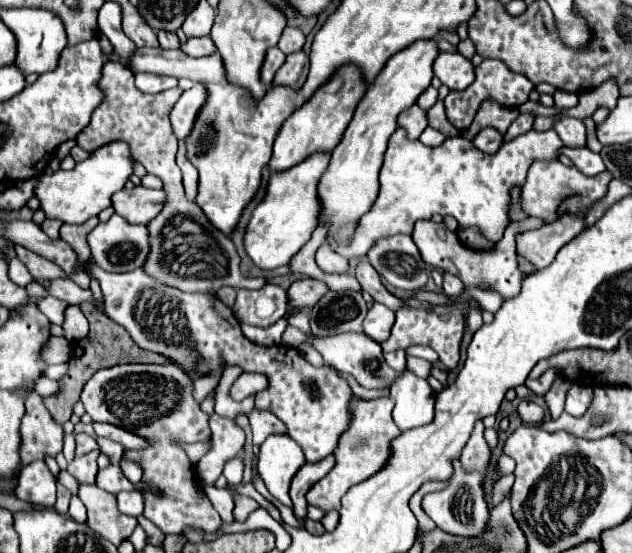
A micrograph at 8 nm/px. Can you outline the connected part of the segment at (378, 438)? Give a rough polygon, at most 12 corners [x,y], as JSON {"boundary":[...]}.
{"boundary":[[391,397],[353,401],[337,463],[307,491],[307,503],[339,509],[351,485],[389,459]]}

